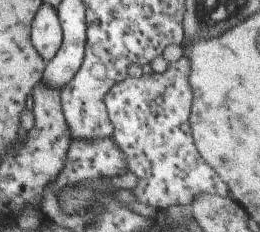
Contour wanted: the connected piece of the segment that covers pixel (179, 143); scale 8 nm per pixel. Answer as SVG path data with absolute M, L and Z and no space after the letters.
M181 57L171 62L164 73L141 78L128 77L124 82L111 86L105 96L105 105L109 119L114 127L112 136L115 143L126 153L129 172L138 177L138 184L133 188L137 201L154 206L160 212L176 204L189 206L200 193L212 193L221 197L229 196L228 185L221 176L197 152L190 124L190 111L193 105L193 88L189 83L191 62L188 57Z

